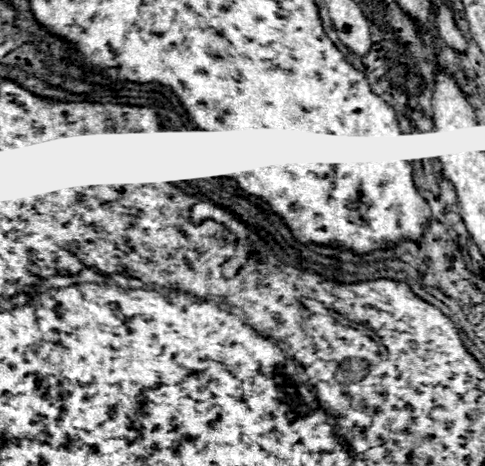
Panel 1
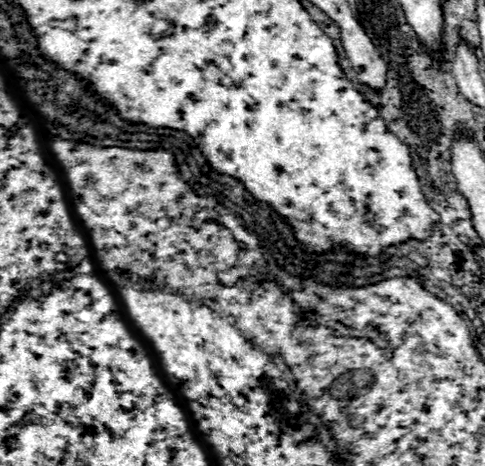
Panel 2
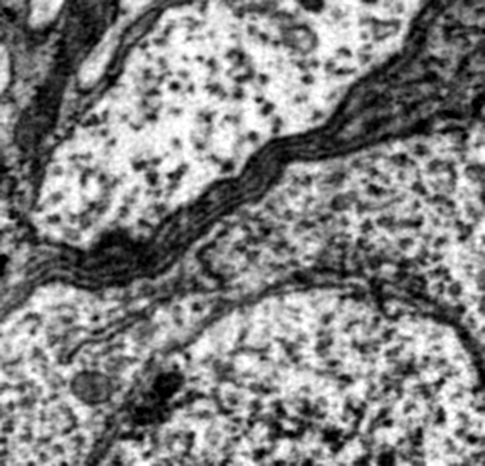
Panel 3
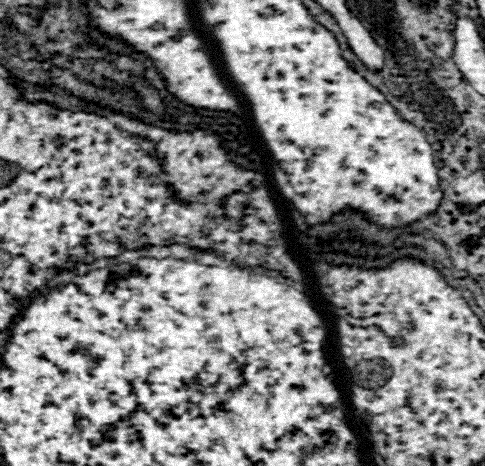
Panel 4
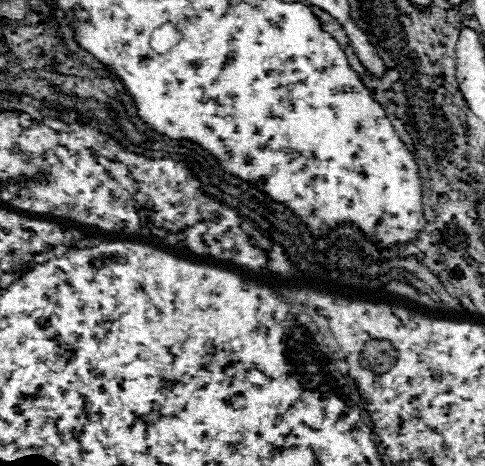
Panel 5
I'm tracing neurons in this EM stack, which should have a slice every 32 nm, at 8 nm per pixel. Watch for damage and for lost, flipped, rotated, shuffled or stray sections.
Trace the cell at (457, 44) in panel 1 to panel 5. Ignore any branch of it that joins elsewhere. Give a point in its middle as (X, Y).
(475, 78)

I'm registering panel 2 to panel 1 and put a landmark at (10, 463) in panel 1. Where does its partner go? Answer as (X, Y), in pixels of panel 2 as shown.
(34, 444)

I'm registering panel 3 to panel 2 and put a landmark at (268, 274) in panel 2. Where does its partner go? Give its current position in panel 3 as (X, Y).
(179, 278)

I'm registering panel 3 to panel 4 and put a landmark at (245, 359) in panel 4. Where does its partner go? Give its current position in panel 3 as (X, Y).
(253, 386)

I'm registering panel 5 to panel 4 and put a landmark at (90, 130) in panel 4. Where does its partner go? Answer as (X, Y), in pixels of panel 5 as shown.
(59, 147)

